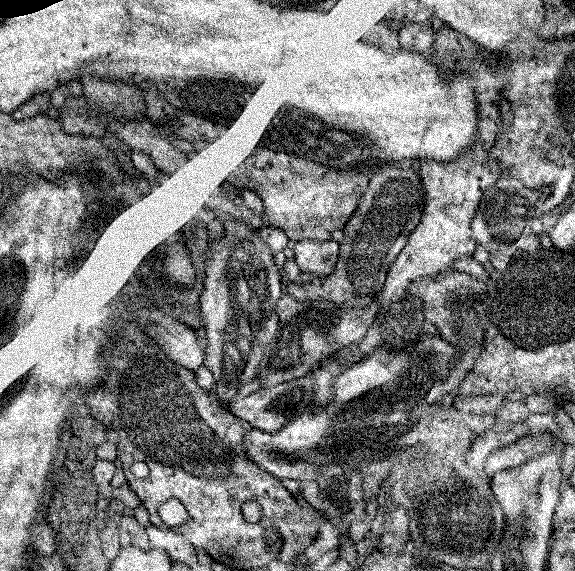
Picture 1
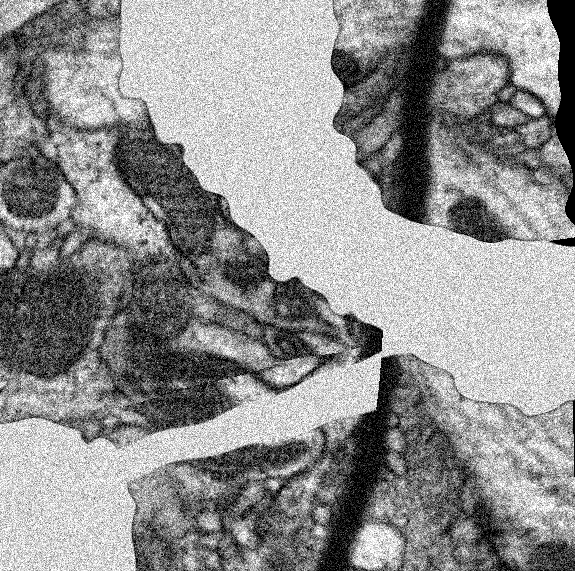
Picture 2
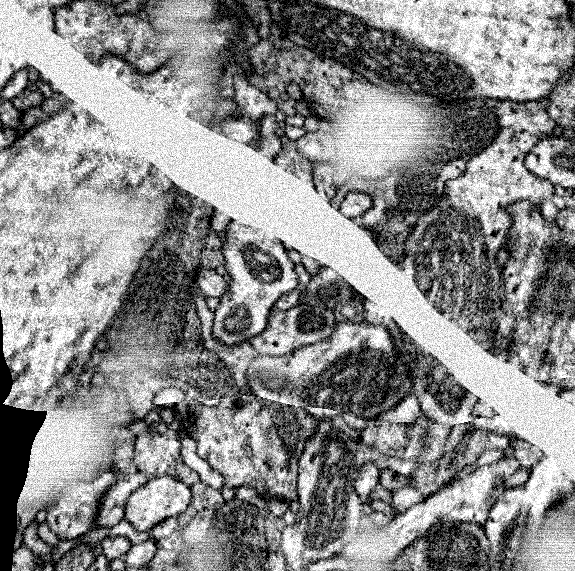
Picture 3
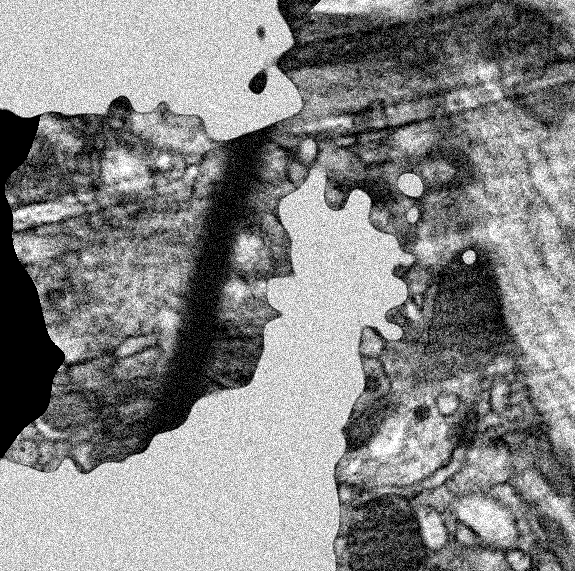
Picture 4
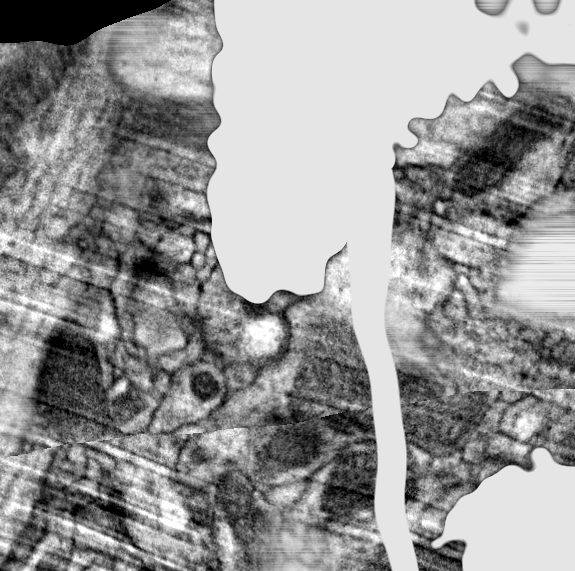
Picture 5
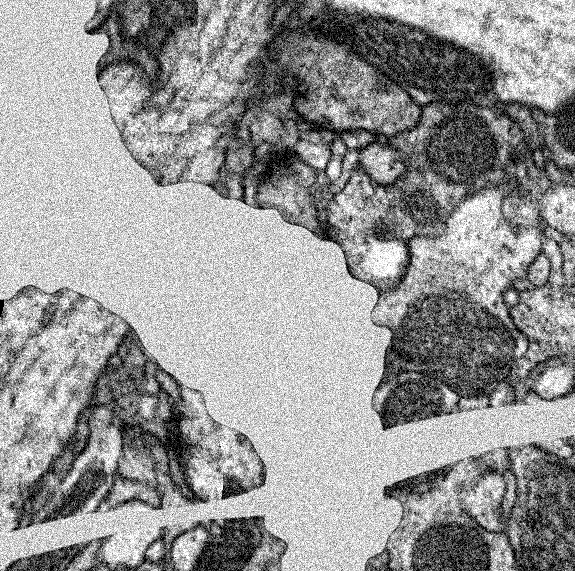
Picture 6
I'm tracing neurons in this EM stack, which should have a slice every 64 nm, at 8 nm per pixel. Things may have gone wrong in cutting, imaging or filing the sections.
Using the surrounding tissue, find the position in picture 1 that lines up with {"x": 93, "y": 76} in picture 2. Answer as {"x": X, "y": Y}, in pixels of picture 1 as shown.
{"x": 435, "y": 108}

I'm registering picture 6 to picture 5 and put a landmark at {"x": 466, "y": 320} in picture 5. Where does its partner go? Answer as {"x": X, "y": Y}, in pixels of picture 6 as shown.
{"x": 545, "y": 283}

